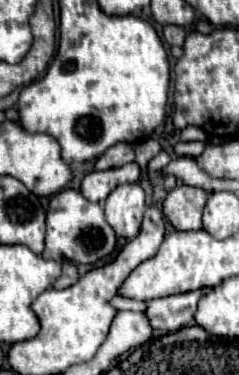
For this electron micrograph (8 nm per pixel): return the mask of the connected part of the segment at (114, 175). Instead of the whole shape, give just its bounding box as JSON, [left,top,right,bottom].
[80,163,140,203]

